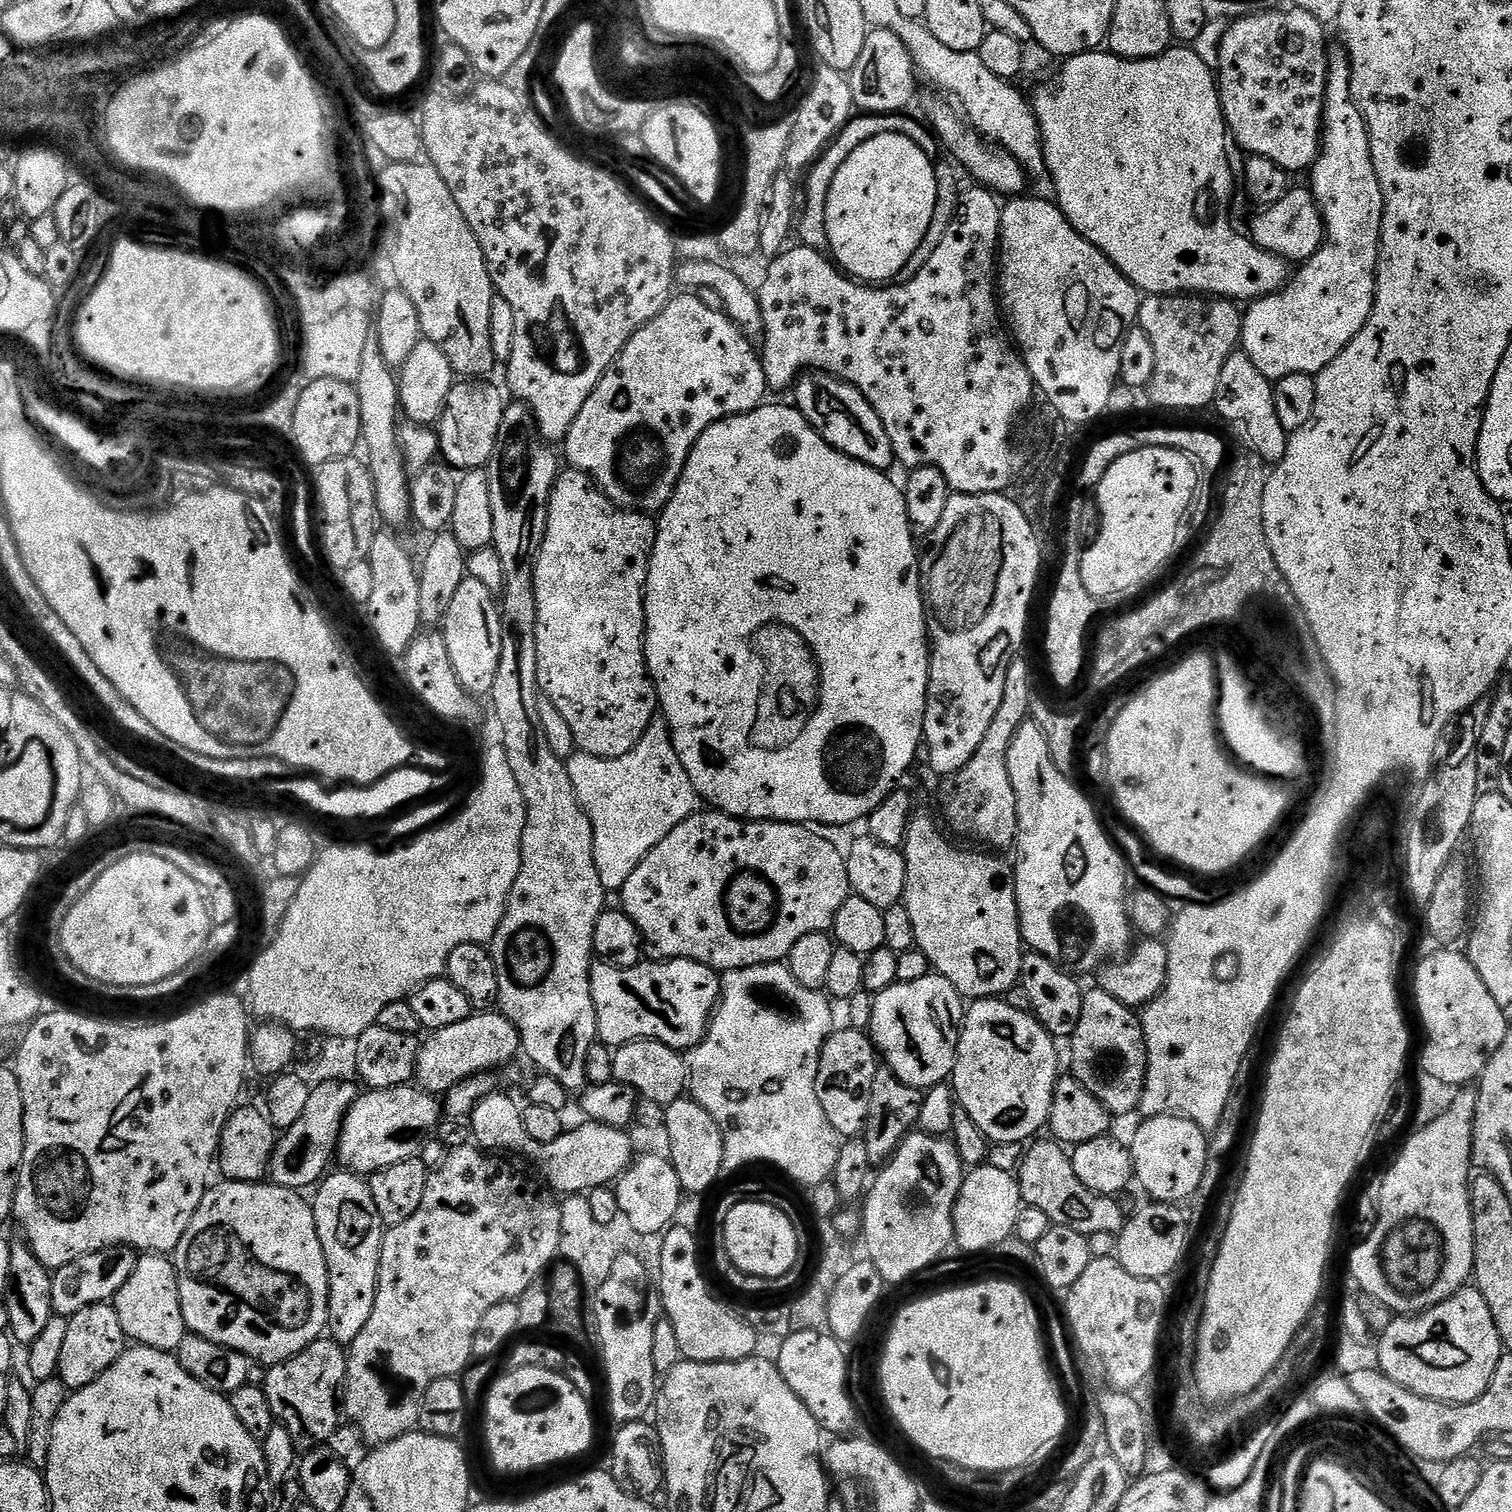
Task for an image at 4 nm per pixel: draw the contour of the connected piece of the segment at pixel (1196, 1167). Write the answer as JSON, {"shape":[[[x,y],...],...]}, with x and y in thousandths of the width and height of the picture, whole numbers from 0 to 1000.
{"shape":[[[773,737],[771,738],[761,738],[755,740],[751,749],[747,753],[747,761],[749,763],[749,774],[751,782],[757,785],[757,788],[763,794],[768,796],[780,797],[784,795],[792,787],[792,782],[795,782],[795,776],[798,774],[798,766],[799,765],[800,749],[794,746],[789,741],[784,738]]]}

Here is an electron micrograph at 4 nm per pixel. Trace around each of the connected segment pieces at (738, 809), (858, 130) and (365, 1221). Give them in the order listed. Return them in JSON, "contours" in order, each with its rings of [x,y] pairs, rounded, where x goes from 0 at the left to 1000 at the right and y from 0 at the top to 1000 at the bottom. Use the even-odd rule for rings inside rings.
{"contours":[[[[506,266],[506,267],[505,267],[505,267],[503,267],[503,268],[503,268],[503,269],[501,269],[501,270],[500,270],[500,271],[499,271],[499,271],[499,271],[499,272],[498,272],[498,272],[491,272],[491,273],[491,273],[491,274],[490,274],[490,275],[481,275],[481,276],[480,276],[480,277],[479,277],[479,278],[476,278],[476,278],[475,278],[475,279],[472,279],[472,280],[472,280],[472,280],[470,280],[470,281],[470,281],[470,282],[469,282],[469,283],[468,283],[468,284],[467,284],[467,285],[466,285],[466,286],[465,286],[465,286],[464,286],[464,287],[464,287],[464,288],[463,288],[463,289],[462,289],[462,290],[462,290],[462,292],[461,292],[461,293],[460,293],[460,294],[460,294],[460,295],[458,295],[458,296],[458,296],[458,297],[457,297],[457,298],[456,298],[456,303],[454,303],[454,308],[453,308],[453,309],[452,309],[452,310],[452,310],[452,311],[451,311],[451,313],[450,313],[450,314],[450,314],[450,315],[449,315],[449,316],[448,316],[448,321],[448,321],[448,322],[447,322],[447,323],[446,323],[446,324],[446,324],[446,327],[445,327],[445,327],[444,327],[444,329],[444,329],[444,329],[443,329],[443,332],[442,332],[442,333],[442,333],[442,333],[441,333],[441,334],[440,334],[440,335],[440,335],[440,336],[439,336],[439,337],[438,337],[438,339],[437,339],[437,339],[436,339],[436,341],[435,341],[435,349],[435,349],[435,350],[434,350],[434,358],[433,358],[433,358],[433,358],[433,364],[432,364],[432,364],[431,364],[431,368],[431,368],[431,369],[430,369],[430,374],[429,374],[429,375],[429,375],[429,382],[428,382],[428,382],[427,382],[427,388],[427,388],[427,388],[426,388],[426,437],[427,437],[427,437],[427,437],[427,438],[428,438],[428,439],[429,439],[429,446],[429,446],[429,447],[431,447],[431,448],[431,448],[431,451],[432,451],[432,452],[433,452],[433,453],[434,453],[434,462],[435,462],[435,464],[435,464],[435,468],[436,468],[436,470],[437,470],[437,471],[437,471],[437,472],[438,472],[438,473],[438,473],[438,474],[439,474],[439,477],[440,477],[440,478],[440,478],[440,478],[441,478],[441,479],[442,479],[442,482],[442,482],[442,483],[443,483],[443,485],[444,485],[444,486],[444,486],[444,490],[445,490],[445,491],[446,491],[446,496],[446,496],[446,497],[447,497],[447,498],[448,498],[448,499],[448,499],[448,501],[449,501],[449,502],[450,502],[450,503],[450,503],[450,504],[451,504],[451,507],[454,507],[454,512],[456,512],[456,517],[459,517],[459,522],[460,522],[460,523],[460,523],[460,524],[461,524],[461,524],[462,524],[462,526],[462,526],[462,526],[463,526],[463,528],[464,528],[464,530],[465,530],[465,531],[466,531],[466,532],[466,532],[466,532],[468,532],[468,533],[470,533],[470,534],[471,534],[471,534],[472,534],[472,535],[473,535],[473,536],[475,536],[475,537],[479,537],[479,538],[479,538],[479,538],[480,538],[480,539],[481,539],[481,540],[487,540],[487,540],[488,540],[488,541],[489,541],[489,542],[494,542],[494,543],[495,543],[495,544],[507,544],[507,543],[509,543],[509,542],[513,542],[513,543],[515,543],[515,544],[515,544],[515,545],[530,545],[530,546],[532,546],[532,546],[542,546],[542,546],[540,546],[540,545],[563,545],[563,544],[565,544],[565,544],[565,544],[565,542],[569,542],[569,544],[571,544],[571,543],[573,543],[573,541],[574,541],[574,540],[575,540],[575,539],[575,539],[575,538],[577,538],[577,536],[577,536],[577,536],[578,536],[578,535],[579,535],[579,534],[580,534],[580,534],[581,534],[581,533],[581,533],[581,532],[582,532],[582,531],[583,531],[583,530],[583,530],[583,530],[584,530],[584,529],[585,529],[585,528],[585,528],[585,528],[587,528],[587,527],[587,527],[587,526],[588,526],[588,526],[589,526],[589,524],[590,524],[590,524],[592,524],[592,523],[593,523],[593,521],[594,521],[594,519],[595,519],[595,519],[593,519],[593,518],[594,518],[594,517],[595,517],[595,516],[595,516],[595,515],[597,515],[597,515],[597,515],[597,513],[598,513],[598,513],[599,513],[599,512],[600,512],[600,511],[601,511],[601,507],[602,507],[602,507],[603,507],[603,505],[603,505],[603,505],[604,505],[604,504],[605,504],[605,503],[606,503],[606,497],[607,497],[607,496],[608,496],[608,497],[609,497],[609,495],[610,495],[610,490],[610,490],[610,489],[611,489],[611,470],[612,470],[612,470],[612,470],[612,459],[613,459],[613,458],[614,458],[614,437],[614,437],[614,436],[615,436],[615,424],[614,424],[614,423],[614,423],[614,412],[613,412],[613,411],[612,411],[612,409],[612,409],[612,408],[611,408],[611,394],[610,394],[610,393],[609,393],[609,392],[608,392],[608,372],[608,372],[608,370],[607,370],[607,360],[606,360],[606,362],[606,362],[606,360],[605,360],[605,358],[606,358],[606,359],[606,359],[606,358],[606,358],[606,357],[605,357],[605,356],[604,356],[604,353],[604,353],[604,351],[603,351],[603,349],[603,349],[603,348],[602,348],[602,345],[601,345],[601,345],[601,345],[601,341],[600,341],[600,340],[599,340],[599,332],[599,332],[599,331],[598,331],[598,323],[597,323],[597,322],[596,322],[596,321],[595,321],[595,320],[595,320],[595,319],[593,319],[593,320],[592,320],[592,319],[591,319],[591,318],[590,318],[590,317],[589,317],[589,316],[589,316],[589,315],[587,315],[587,314],[588,314],[588,313],[587,313],[587,312],[587,312],[587,312],[585,312],[585,311],[583,311],[583,310],[581,310],[581,310],[576,310],[576,309],[575,309],[575,308],[573,308],[573,308],[572,308],[572,307],[571,307],[571,306],[570,306],[570,306],[567,306],[567,305],[567,305],[567,304],[565,304],[565,304],[565,304],[565,303],[562,303],[562,302],[562,302],[562,302],[560,302],[560,301],[560,301],[560,300],[557,300],[557,300],[556,300],[556,299],[555,299],[555,298],[554,298],[554,298],[552,298],[552,297],[551,297],[551,296],[550,296],[550,295],[549,295],[549,294],[548,294],[548,294],[547,294],[547,292],[546,292],[546,292],[545,292],[545,290],[544,290],[544,290],[543,290],[543,288],[542,288],[542,288],[541,288],[541,287],[540,287],[540,286],[540,286],[540,285],[538,285],[538,284],[538,284],[538,283],[537,283],[537,282],[536,282],[536,282],[536,282],[536,279],[533,279],[533,276],[532,276],[532,276],[532,276],[532,275],[531,275],[531,274],[530,274],[530,274],[530,274],[530,272],[528,272],[528,272],[528,272],[528,271],[527,271],[527,270],[526,270],[526,269],[522,269],[522,268],[521,268],[521,270],[521,270],[521,269],[520,269],[520,268],[519,268],[519,267],[510,267],[510,266]]],[[[573,74],[564,76],[563,79],[560,81],[560,83],[548,95],[545,101],[538,107],[537,110],[534,112],[532,119],[532,130],[530,127],[530,138],[532,140],[528,141],[528,146],[532,148],[532,155],[528,157],[528,161],[532,161],[532,164],[538,164],[540,165],[547,165],[548,155],[546,155],[546,131],[549,128],[549,123],[552,120],[552,117],[554,116],[554,112],[557,112],[557,107],[570,97],[570,94],[575,94],[575,91],[581,91],[583,89],[597,89],[602,91],[610,100],[615,104],[621,104],[623,101],[623,96],[619,91],[618,87],[610,79],[605,79],[598,74]],[[534,116],[534,117],[534,117]]],[[[229,774],[221,775],[212,781],[206,798],[217,841],[216,880],[223,889],[232,890],[242,874],[245,874],[245,869],[247,869],[255,810],[250,803],[250,798],[247,798],[243,780]]]]}

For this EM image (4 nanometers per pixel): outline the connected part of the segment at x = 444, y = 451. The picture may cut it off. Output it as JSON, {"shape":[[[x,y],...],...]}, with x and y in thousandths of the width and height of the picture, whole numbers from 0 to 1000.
{"shape":[[[306,251],[296,262],[296,269],[290,280],[289,288],[293,305],[301,312],[317,312],[322,309],[329,292],[329,283],[335,269],[334,260],[323,251]]]}

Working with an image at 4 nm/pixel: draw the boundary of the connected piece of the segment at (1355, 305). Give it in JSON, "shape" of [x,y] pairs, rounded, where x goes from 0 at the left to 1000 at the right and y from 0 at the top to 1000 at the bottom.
{"shape":[[[888,30],[878,32],[878,48],[877,49],[877,65],[876,65],[876,83],[873,93],[873,102],[866,112],[868,130],[877,149],[876,162],[868,170],[862,173],[860,177],[846,193],[827,199],[821,209],[819,229],[832,242],[837,251],[842,253],[853,247],[870,249],[903,216],[910,194],[910,175],[913,173],[913,150],[915,144],[915,132],[911,115],[909,112],[905,84],[898,73],[893,60],[894,42]]]}

